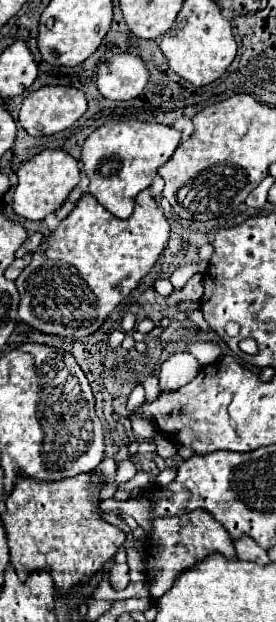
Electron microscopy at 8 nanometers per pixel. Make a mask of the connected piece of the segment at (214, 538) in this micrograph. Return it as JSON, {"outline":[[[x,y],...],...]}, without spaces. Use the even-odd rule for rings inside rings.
{"outline":[[[190,511],[184,515],[172,515],[168,519],[154,519],[152,533],[146,535],[144,559],[146,559],[146,583],[154,599],[164,595],[168,587],[172,587],[176,575],[180,571],[192,567],[196,561],[204,559],[208,553],[224,553],[228,559],[236,559],[236,551],[232,547],[232,539],[228,531],[208,513],[208,511]]]}

